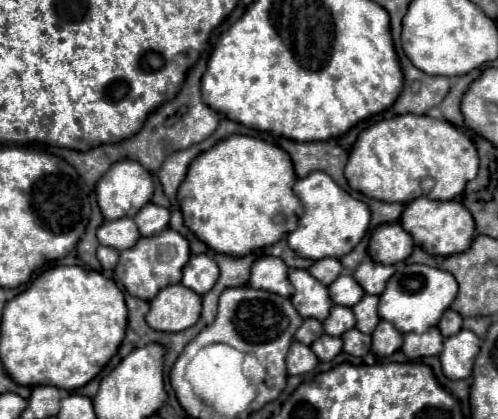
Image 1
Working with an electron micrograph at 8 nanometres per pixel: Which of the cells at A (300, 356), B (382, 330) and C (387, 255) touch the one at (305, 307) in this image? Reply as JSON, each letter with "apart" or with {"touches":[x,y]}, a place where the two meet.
{"A":"apart","B":"apart","C":"apart"}

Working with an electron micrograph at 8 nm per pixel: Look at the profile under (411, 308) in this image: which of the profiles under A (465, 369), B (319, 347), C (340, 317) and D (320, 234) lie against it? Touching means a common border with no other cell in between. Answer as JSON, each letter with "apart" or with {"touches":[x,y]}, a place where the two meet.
{"A":"apart","B":"apart","C":"apart","D":"apart"}

